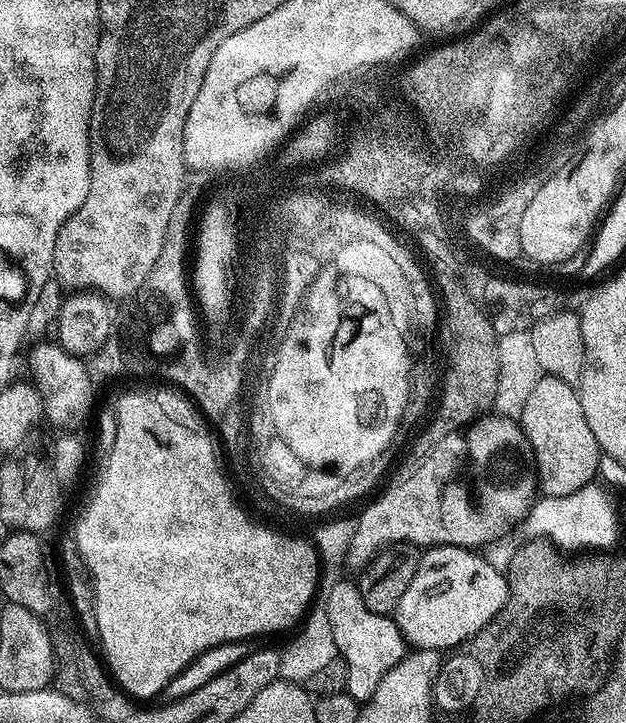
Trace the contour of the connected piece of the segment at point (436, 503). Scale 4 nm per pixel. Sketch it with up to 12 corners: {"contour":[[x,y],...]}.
{"contour":[[519,423],[451,436],[349,535],[342,564],[380,544],[483,549],[538,490]]}

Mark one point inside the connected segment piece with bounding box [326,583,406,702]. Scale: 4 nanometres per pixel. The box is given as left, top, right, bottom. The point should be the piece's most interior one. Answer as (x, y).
(371, 645)

